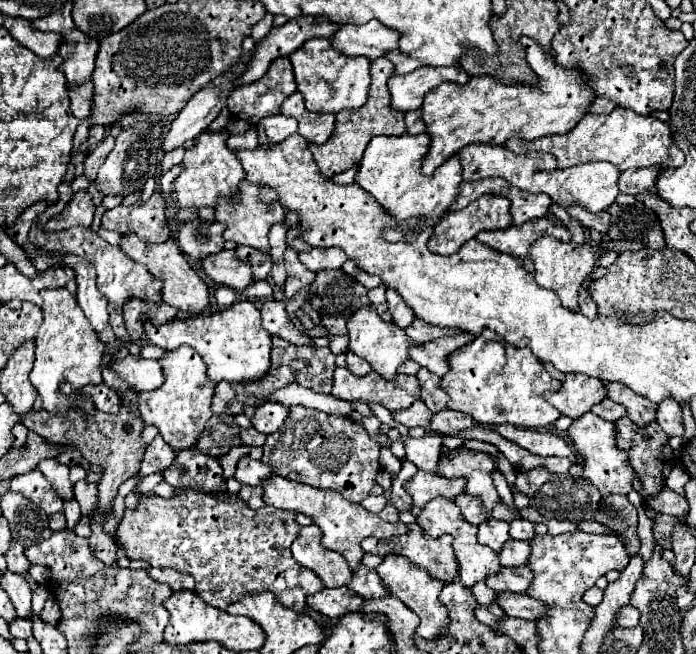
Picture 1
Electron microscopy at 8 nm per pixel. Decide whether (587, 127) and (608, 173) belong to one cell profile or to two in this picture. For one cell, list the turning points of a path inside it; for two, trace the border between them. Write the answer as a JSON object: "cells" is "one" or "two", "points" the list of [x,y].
{"cells":"two","points":[[556,166],[564,169],[578,166],[578,164],[585,164],[586,162],[606,161],[614,164],[621,173]]}

